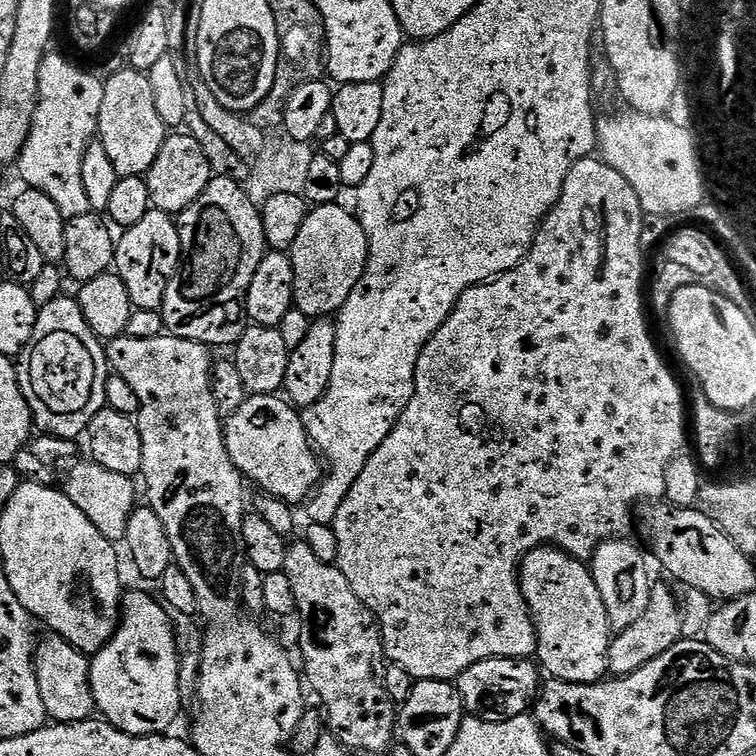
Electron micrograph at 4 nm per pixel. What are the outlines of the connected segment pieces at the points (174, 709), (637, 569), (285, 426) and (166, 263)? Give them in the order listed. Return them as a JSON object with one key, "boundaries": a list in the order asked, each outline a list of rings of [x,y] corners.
{"boundaries":[[[[129,591],[122,600],[122,619],[117,627],[116,635],[109,644],[91,657],[90,682],[92,693],[96,699],[99,715],[131,736],[154,736],[164,734],[182,712],[179,696],[178,666],[176,653],[175,630],[172,620],[167,616],[164,604],[155,595],[147,596],[144,592]]],[[[628,538],[602,541],[596,547],[596,553],[590,561],[592,577],[598,586],[598,594],[602,594],[602,602],[606,606],[608,627],[616,634],[634,625],[634,622],[645,614],[654,583],[654,576],[648,573],[649,557],[645,549],[643,547],[640,549],[638,545],[631,544],[630,541],[631,539]]],[[[279,395],[253,396],[242,405],[233,416],[227,417],[224,424],[224,441],[226,450],[234,462],[234,466],[244,477],[245,481],[260,487],[261,493],[284,500],[285,503],[296,506],[299,500],[307,501],[316,491],[322,479],[322,460],[304,429],[301,413],[287,399]]],[[[150,210],[142,222],[123,229],[116,241],[114,271],[122,278],[130,294],[133,309],[163,309],[166,290],[170,282],[176,279],[181,263],[180,229],[169,213]]]]}

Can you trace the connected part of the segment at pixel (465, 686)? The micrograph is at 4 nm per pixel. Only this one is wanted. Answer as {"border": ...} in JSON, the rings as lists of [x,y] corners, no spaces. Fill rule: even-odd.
{"border":[[[494,658],[493,660],[483,660],[470,670],[466,670],[456,681],[457,690],[464,703],[464,711],[467,715],[477,716],[479,720],[486,722],[510,722],[510,718],[518,718],[525,715],[533,707],[534,701],[542,687],[542,672],[531,659],[511,660],[510,658]]]}

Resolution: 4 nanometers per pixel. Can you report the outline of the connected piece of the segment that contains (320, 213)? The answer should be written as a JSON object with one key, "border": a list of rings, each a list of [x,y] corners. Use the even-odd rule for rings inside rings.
{"border":[[[343,203],[321,204],[308,213],[298,238],[290,249],[294,266],[294,307],[309,318],[328,318],[339,313],[350,298],[354,286],[364,277],[368,265],[368,235],[355,211],[343,208]]]}

